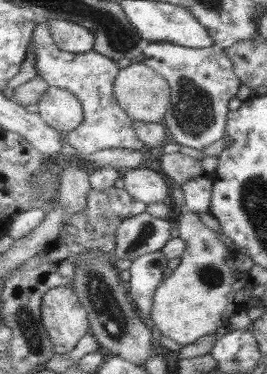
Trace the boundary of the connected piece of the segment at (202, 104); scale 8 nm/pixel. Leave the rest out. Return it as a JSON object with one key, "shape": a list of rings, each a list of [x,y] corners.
{"shape":[[[156,40],[150,41],[141,59],[169,81],[172,97],[162,123],[169,129],[172,142],[204,150],[227,134],[231,113],[228,104],[232,98],[236,98],[243,84],[234,72],[233,60],[224,49],[216,45],[190,48]]]}

